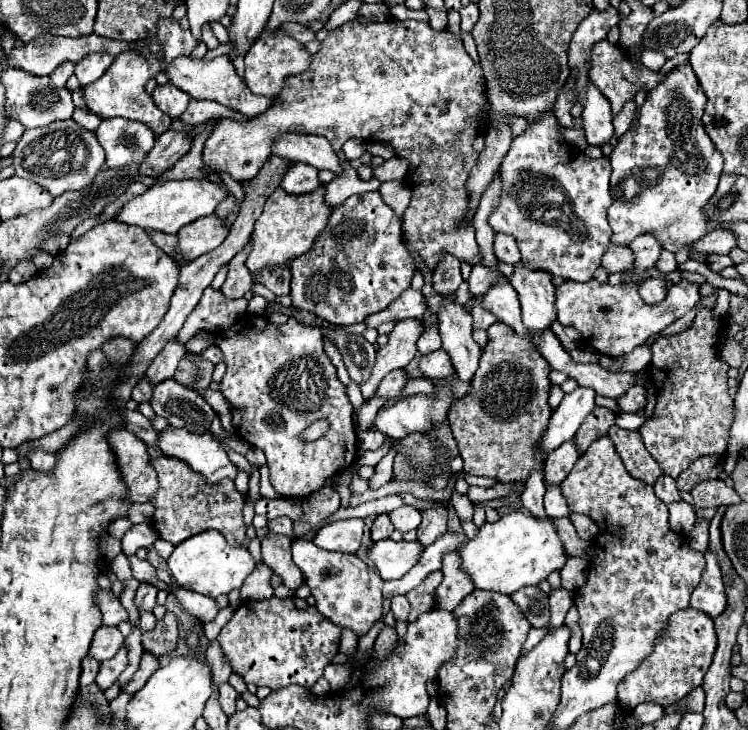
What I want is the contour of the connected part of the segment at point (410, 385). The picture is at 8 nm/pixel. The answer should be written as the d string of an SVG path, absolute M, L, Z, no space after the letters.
M409 377L409 381L407 381L407 385L405 385L405 389L403 389L403 393L397 397L397 399L391 399L385 407L389 407L391 403L395 403L395 401L399 401L399 399L403 399L403 397L407 397L407 395L417 395L417 393L423 393L423 395L435 395L435 385L433 385L433 381L429 381L429 379L411 379Z

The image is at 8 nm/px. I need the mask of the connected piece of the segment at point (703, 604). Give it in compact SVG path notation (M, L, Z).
M707 551L705 561L707 561L705 575L701 575L701 583L691 595L691 607L705 611L709 617L715 619L717 615L721 615L721 611L725 611L727 597L725 597L725 587L723 587L723 577L717 557L711 551Z

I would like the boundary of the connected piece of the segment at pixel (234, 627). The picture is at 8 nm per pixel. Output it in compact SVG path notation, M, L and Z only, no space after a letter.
M277 597L245 601L217 637L233 671L239 673L245 683L265 685L273 691L293 683L311 689L337 655L339 639L341 627L329 623L315 607L297 609L291 599Z

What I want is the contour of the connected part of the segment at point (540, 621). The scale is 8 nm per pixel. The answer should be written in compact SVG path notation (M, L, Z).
M537 585L535 587L523 587L521 591L513 593L511 599L515 605L523 611L531 627L547 627L551 613L549 613L549 595L545 595Z

